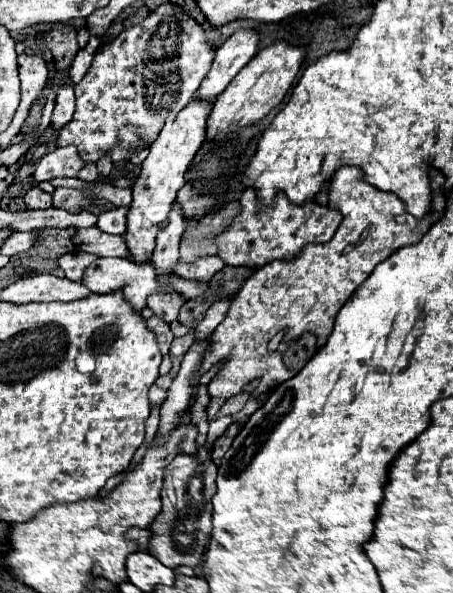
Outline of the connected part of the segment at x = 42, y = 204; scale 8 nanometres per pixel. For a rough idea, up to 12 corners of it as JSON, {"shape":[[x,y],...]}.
{"shape":[[35,185],[25,193],[27,209],[53,205],[51,193]]}

